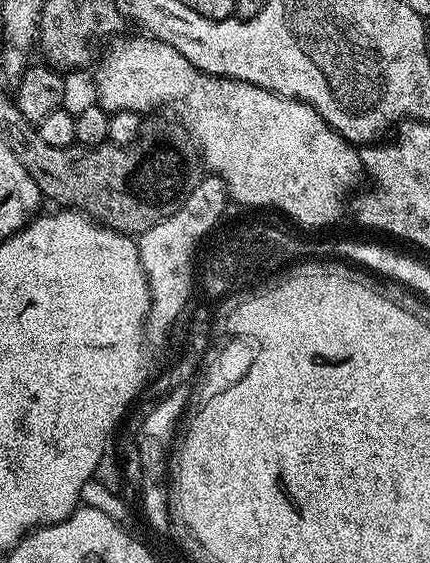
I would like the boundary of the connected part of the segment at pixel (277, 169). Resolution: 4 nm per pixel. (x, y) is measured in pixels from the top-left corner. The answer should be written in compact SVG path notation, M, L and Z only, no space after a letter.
M138 33L135 39L121 39L114 41L119 41L119 43L114 43L107 49L106 56L103 57L102 64L99 65L98 72L94 75L94 83L98 86L97 106L103 107L108 113L116 111L150 113L161 108L158 107L161 103L182 103L183 109L186 110L186 117L190 121L190 123L188 122L189 130L196 140L203 164L226 182L226 194L233 202L235 199L236 202L243 203L246 207L275 207L276 210L291 215L296 222L303 223L306 227L326 227L341 217L342 206L345 203L347 206L348 196L359 186L359 184L357 185L358 178L363 178L362 156L355 144L349 143L339 131L334 131L326 124L324 117L320 117L320 113L315 107L310 107L307 103L300 102L299 99L290 99L286 95L275 95L268 87L257 87L251 83L245 83L239 79L228 79L221 75L205 75L203 71L197 71L194 68L192 61L188 61L188 57L184 57L176 49L172 49L172 45L153 37L147 37L145 34Z

